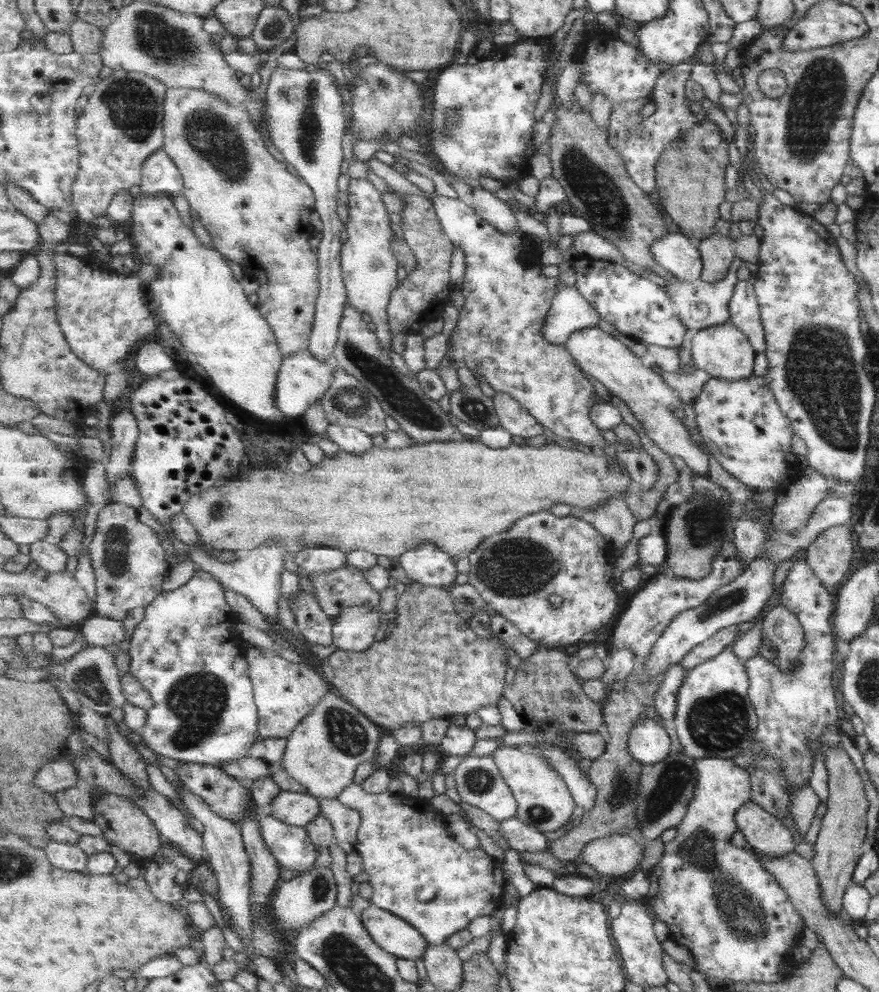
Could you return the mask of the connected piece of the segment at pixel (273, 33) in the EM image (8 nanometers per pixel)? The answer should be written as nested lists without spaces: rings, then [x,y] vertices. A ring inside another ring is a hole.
[[[267,6],[260,14],[252,39],[260,53],[271,50],[281,41],[286,40],[295,32],[296,26],[291,22],[291,16],[281,6]]]

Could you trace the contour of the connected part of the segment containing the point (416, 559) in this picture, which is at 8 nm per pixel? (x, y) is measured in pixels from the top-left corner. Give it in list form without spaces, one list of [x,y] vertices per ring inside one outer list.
[[[431,543],[408,550],[398,560],[411,581],[427,586],[450,589],[459,574],[452,555]]]

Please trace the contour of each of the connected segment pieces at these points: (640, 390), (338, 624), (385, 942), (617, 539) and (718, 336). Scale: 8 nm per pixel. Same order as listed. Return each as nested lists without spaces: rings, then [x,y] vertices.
[[[598,327],[571,334],[571,340],[565,346],[587,375],[598,380],[611,394],[629,406],[651,440],[667,454],[680,456],[695,475],[704,476],[708,472],[707,455],[691,440],[691,432],[683,424],[683,400],[679,398],[678,391],[666,383],[660,370],[648,358],[637,358],[625,344]]]
[[[350,606],[335,618],[334,644],[341,650],[363,652],[375,644],[383,613],[373,606]]]
[[[371,904],[361,912],[366,930],[386,952],[397,958],[423,960],[428,940],[406,919]]]
[[[621,496],[589,510],[570,507],[570,516],[591,522],[615,549],[623,550],[633,540],[637,518]]]
[[[728,320],[699,330],[691,338],[691,346],[691,363],[710,377],[738,381],[753,374],[753,347],[746,336]]]

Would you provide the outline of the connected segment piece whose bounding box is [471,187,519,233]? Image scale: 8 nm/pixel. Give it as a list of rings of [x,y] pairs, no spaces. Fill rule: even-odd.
[[[481,187],[471,190],[471,198],[473,200],[471,206],[477,214],[495,226],[495,229],[503,233],[519,231],[519,222],[507,202],[499,200],[495,194]]]

